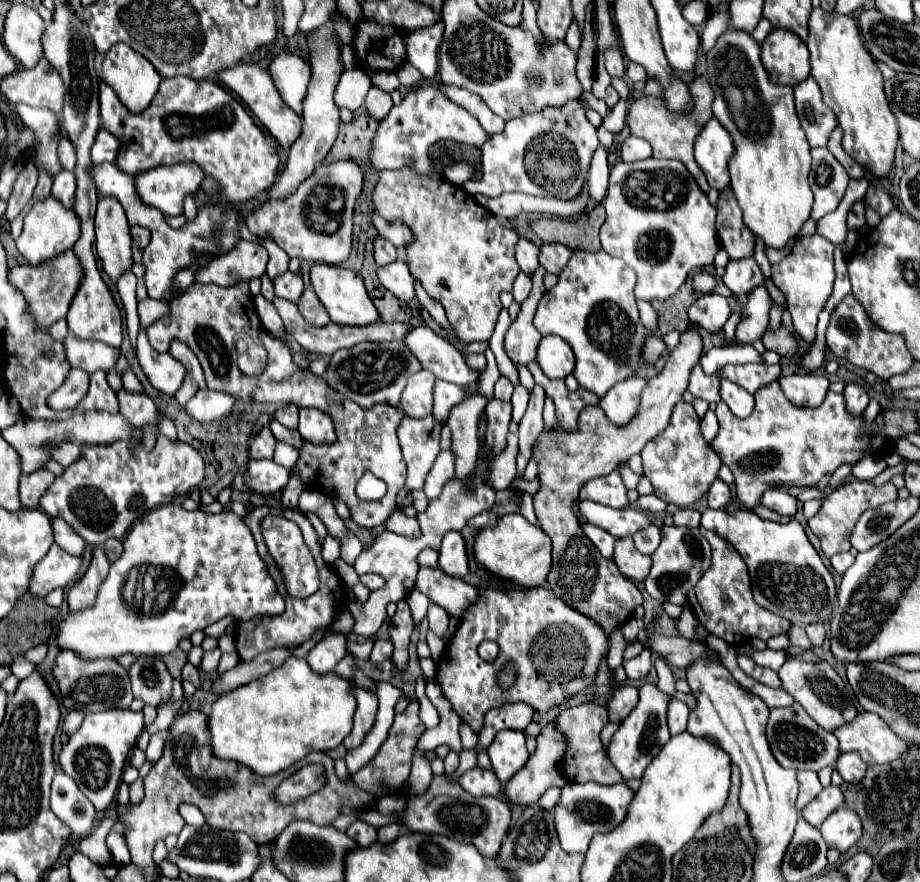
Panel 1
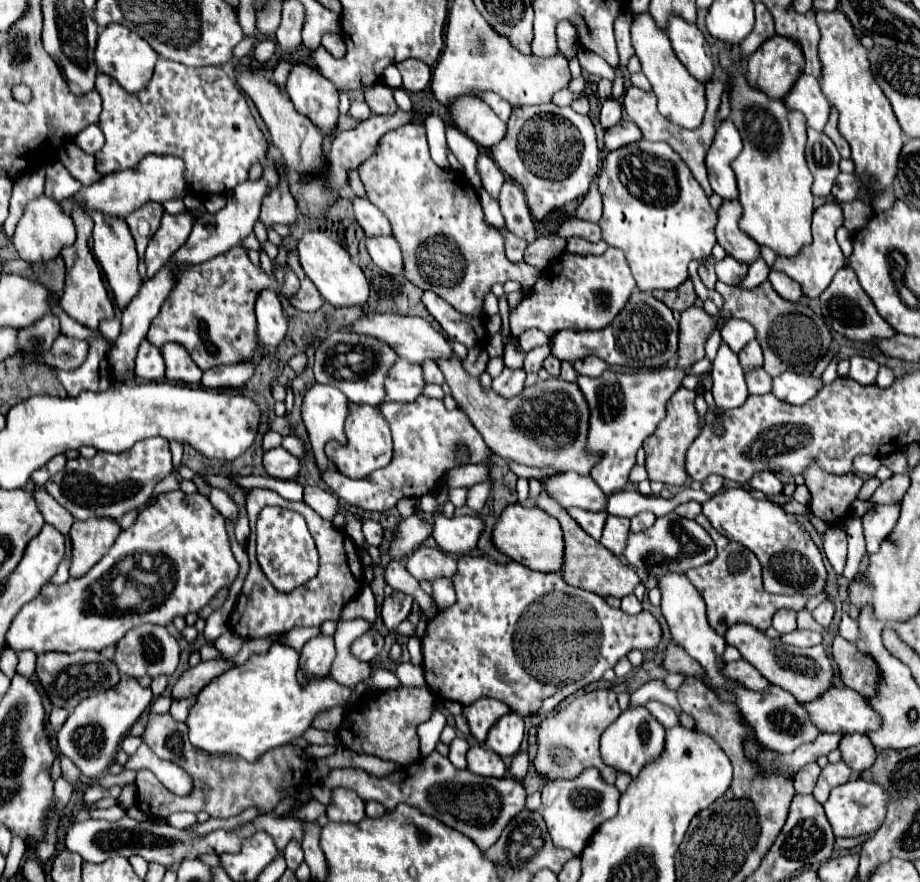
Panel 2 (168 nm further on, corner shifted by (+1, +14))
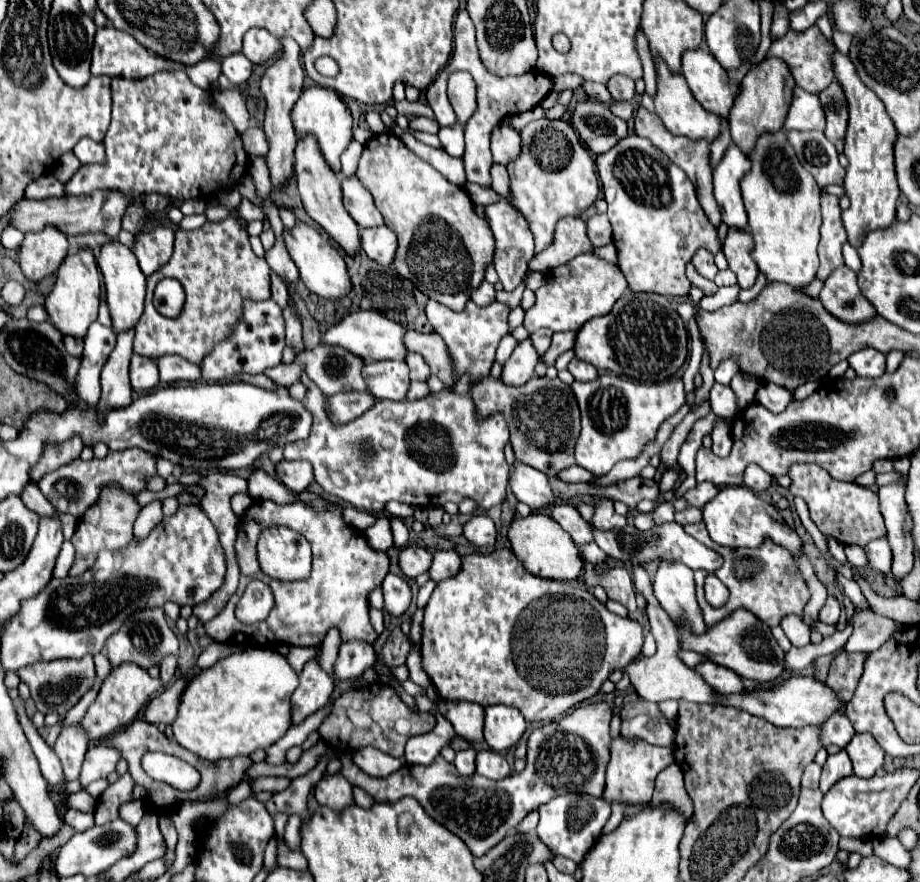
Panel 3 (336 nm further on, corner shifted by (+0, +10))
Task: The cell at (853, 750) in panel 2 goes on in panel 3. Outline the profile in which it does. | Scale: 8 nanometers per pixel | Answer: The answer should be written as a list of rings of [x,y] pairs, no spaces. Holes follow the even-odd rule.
[[[855,734],[855,738],[845,746],[845,750],[859,778],[871,778],[883,766],[885,752],[871,734]]]

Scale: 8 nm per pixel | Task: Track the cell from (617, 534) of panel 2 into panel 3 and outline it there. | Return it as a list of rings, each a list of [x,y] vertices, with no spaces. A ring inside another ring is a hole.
[[[601,500],[595,506],[595,516],[593,516],[593,524],[599,526],[599,530],[615,530],[619,526],[627,526],[627,518],[619,516],[613,510],[613,502],[611,500]]]

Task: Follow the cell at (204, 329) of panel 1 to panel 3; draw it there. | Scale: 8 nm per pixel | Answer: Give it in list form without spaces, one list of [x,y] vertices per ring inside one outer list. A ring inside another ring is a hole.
[[[235,218],[207,222],[197,230],[177,230],[171,262],[147,278],[147,298],[143,318],[135,326],[135,354],[159,358],[163,354],[179,354],[197,366],[223,338],[233,334],[243,316],[245,300],[271,298],[269,264],[257,258],[249,246],[249,234],[241,232]],[[163,278],[175,278],[185,290],[185,304],[177,318],[159,314],[153,306],[153,290]]]

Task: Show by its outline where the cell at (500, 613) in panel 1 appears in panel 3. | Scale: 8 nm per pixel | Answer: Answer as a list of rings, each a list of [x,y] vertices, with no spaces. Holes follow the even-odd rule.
[[[509,548],[491,554],[467,554],[461,570],[439,582],[425,606],[423,670],[441,700],[469,700],[481,706],[515,706],[527,722],[559,718],[565,710],[595,696],[613,670],[625,670],[643,652],[643,626],[605,608],[575,582],[555,582],[531,576]]]

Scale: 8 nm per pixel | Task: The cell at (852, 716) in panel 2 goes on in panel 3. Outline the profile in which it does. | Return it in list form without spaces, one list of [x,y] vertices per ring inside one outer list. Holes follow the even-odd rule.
[[[791,676],[789,680],[773,686],[771,690],[741,692],[729,694],[723,700],[725,706],[737,706],[753,716],[761,716],[775,726],[783,728],[803,728],[803,726],[821,726],[831,718],[831,714],[845,714],[845,702],[823,682],[809,676]]]

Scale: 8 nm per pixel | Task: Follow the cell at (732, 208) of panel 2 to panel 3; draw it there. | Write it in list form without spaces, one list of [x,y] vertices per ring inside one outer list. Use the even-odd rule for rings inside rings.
[[[729,228],[727,238],[723,242],[723,254],[729,262],[729,268],[735,272],[737,284],[741,288],[751,288],[759,274],[759,270],[755,270],[755,260],[749,254],[751,246],[753,246],[753,238],[747,230]]]

